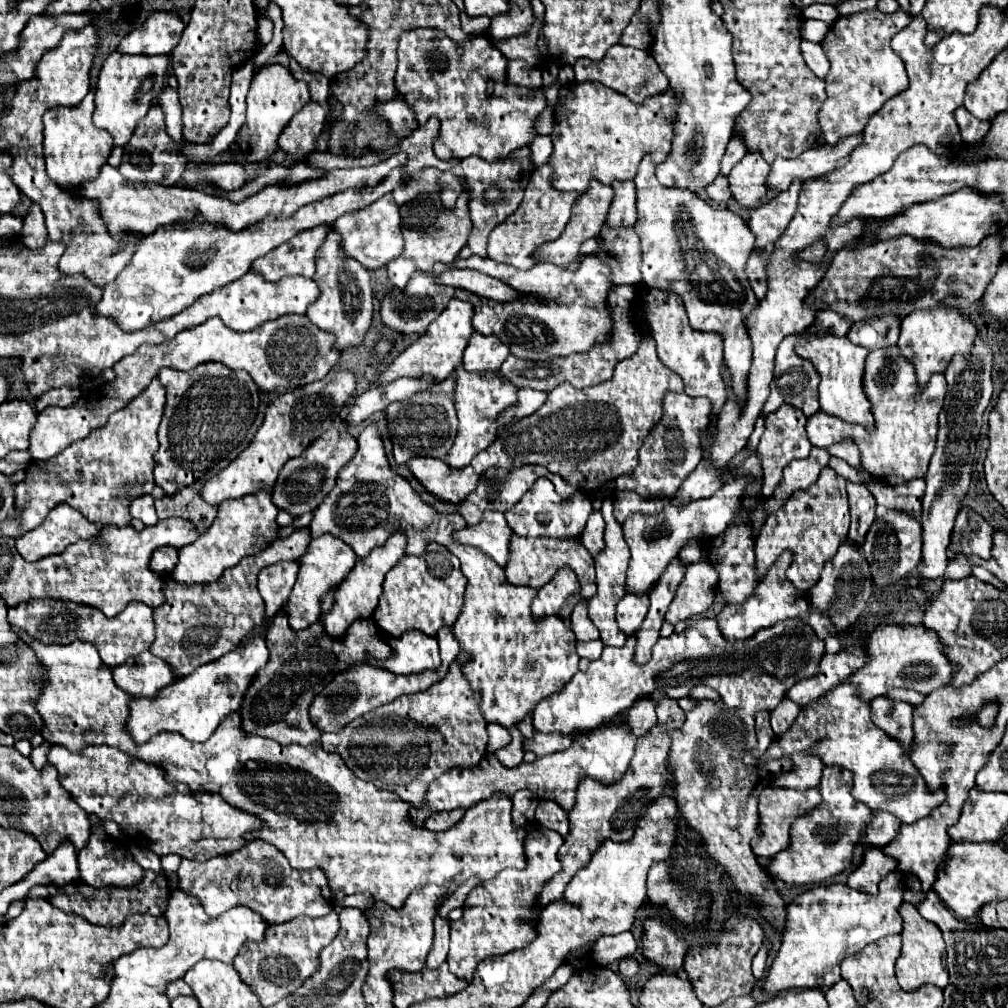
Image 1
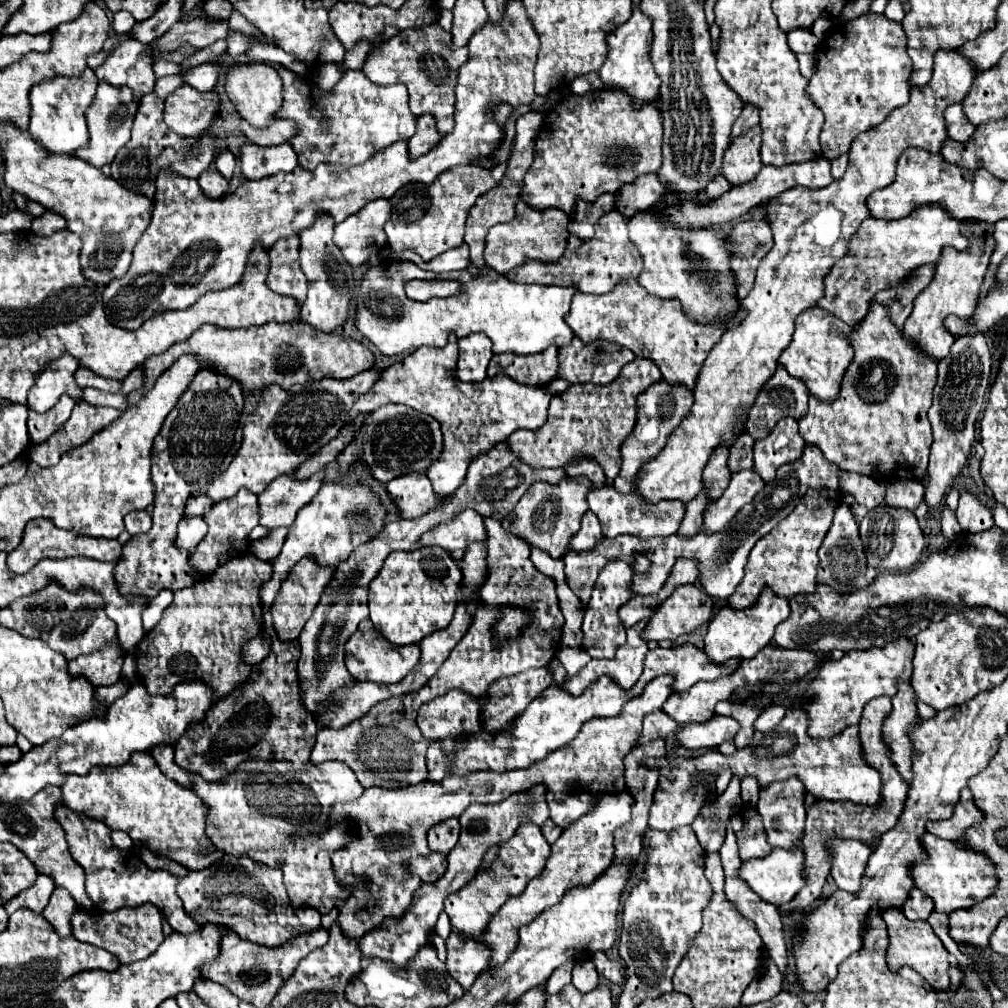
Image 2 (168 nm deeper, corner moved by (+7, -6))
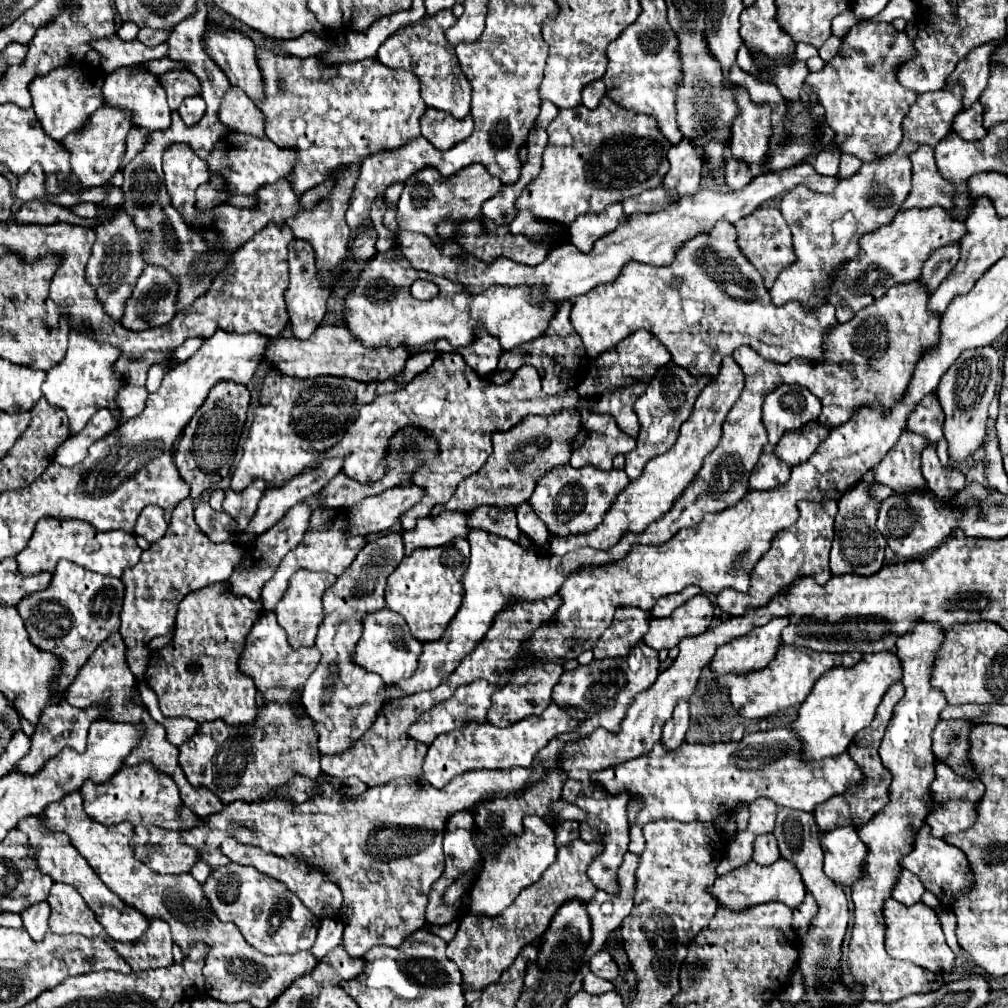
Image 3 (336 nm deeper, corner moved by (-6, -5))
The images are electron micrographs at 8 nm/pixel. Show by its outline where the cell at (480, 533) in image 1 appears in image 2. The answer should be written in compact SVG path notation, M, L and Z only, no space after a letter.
M459 511L451 523L441 523L423 533L419 545L439 545L447 551L463 551L471 541L485 541L483 517L477 511Z

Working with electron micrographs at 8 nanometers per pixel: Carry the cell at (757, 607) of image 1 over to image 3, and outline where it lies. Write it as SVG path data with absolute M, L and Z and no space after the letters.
M774 618L766 626L754 628L750 634L734 638L716 650L712 658L712 672L720 674L746 674L762 670L776 656L780 646L780 634L788 626L788 618Z

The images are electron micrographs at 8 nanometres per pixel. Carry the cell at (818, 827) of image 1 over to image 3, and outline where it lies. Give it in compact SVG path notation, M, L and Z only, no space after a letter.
M780 858L770 866L748 862L724 876L718 876L718 880L712 886L712 894L716 894L718 902L728 906L730 910L742 910L746 906L760 904L760 902L782 902L790 908L798 908L804 902L806 888L804 888L800 870L794 866L794 862Z

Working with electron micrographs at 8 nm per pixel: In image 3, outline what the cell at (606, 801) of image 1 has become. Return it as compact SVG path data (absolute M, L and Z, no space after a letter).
M574 840L558 850L554 866L550 866L542 874L540 882L524 888L512 902L512 906L504 910L504 914L498 914L496 918L472 918L472 914L466 914L460 920L460 928L454 940L448 942L448 958L452 958L460 966L464 974L464 988L484 988L492 982L498 982L500 974L506 968L510 968L512 962L516 960L524 942L528 942L528 938L542 936L548 930L552 916L568 900L576 898L588 904L598 888L592 884L586 870L602 850L604 844L600 840L598 842Z

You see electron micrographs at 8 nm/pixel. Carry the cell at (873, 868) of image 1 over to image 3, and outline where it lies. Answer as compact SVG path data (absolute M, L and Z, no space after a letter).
M836 828L820 838L826 856L824 872L828 878L832 878L838 884L852 886L856 880L864 876L868 846L858 838L856 828Z

